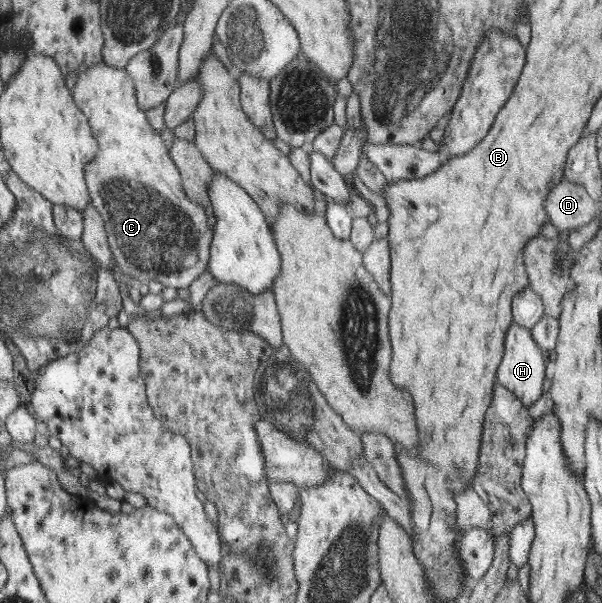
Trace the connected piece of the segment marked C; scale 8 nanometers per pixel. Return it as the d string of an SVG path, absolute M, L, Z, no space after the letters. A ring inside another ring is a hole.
M104 61L85 70L77 78L73 92L76 105L87 115L92 134L98 140L95 158L85 166L85 183L92 205L100 211L118 268L137 283L155 280L163 287L188 288L197 276L207 272L213 230L207 226L205 208L185 194L180 170L169 156L161 132L151 126L146 111L137 102L135 83L126 69L113 68Z

